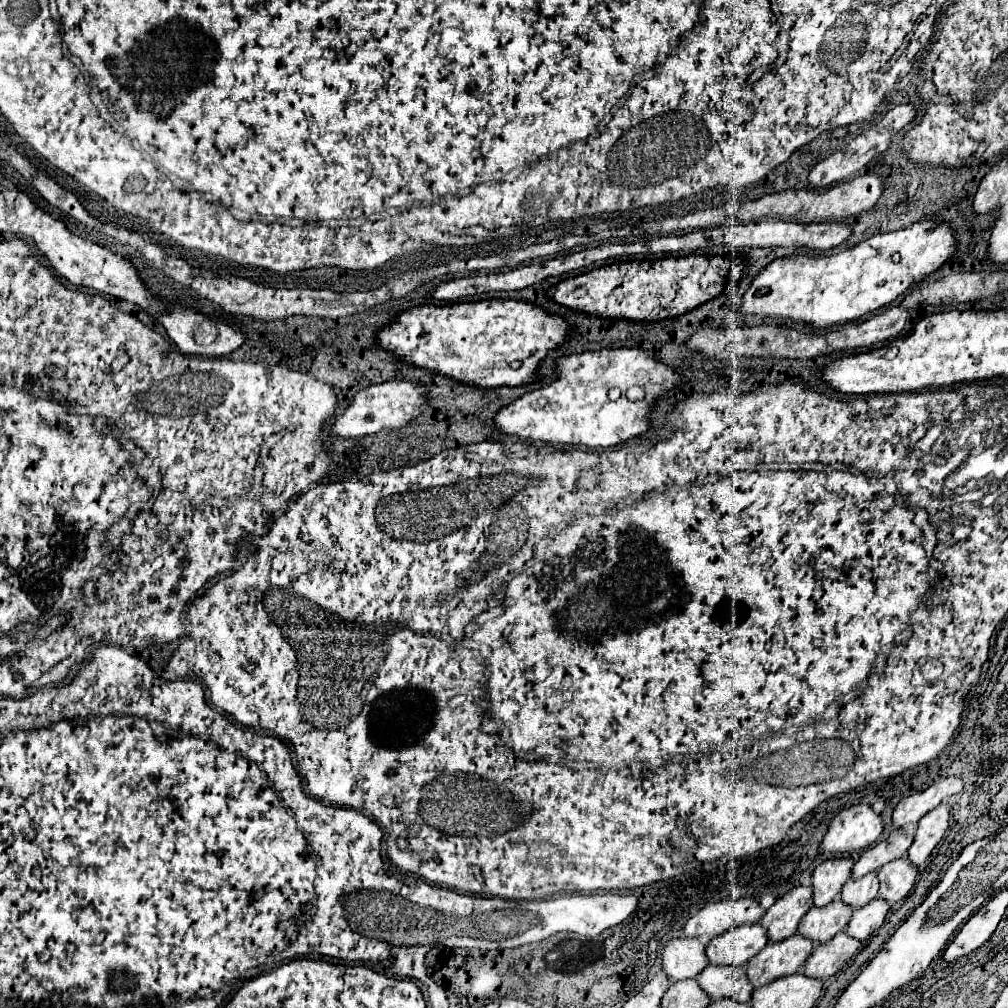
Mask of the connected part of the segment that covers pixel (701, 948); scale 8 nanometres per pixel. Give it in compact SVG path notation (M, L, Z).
M671 939L667 953L663 953L663 973L667 973L671 983L695 977L707 963L705 945L699 939Z

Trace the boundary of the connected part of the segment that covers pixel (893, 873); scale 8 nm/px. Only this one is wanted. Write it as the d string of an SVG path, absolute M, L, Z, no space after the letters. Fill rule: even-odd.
M891 861L879 869L879 897L883 897L887 903L899 903L903 901L909 891L915 885L917 869L907 861Z

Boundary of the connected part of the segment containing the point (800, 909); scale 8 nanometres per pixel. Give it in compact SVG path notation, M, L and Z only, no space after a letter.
M801 885L773 903L773 907L761 919L761 925L767 929L771 941L783 941L797 933L801 917L813 907L811 895L811 887Z

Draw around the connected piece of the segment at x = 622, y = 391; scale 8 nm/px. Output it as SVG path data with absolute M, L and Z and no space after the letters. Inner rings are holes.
M601 349L565 355L555 361L555 379L551 385L529 391L501 407L493 425L503 435L529 441L583 445L591 449L613 447L645 433L649 429L645 417L649 405L679 381L679 373L641 349ZM633 385L645 389L647 401L627 399L627 389Z

